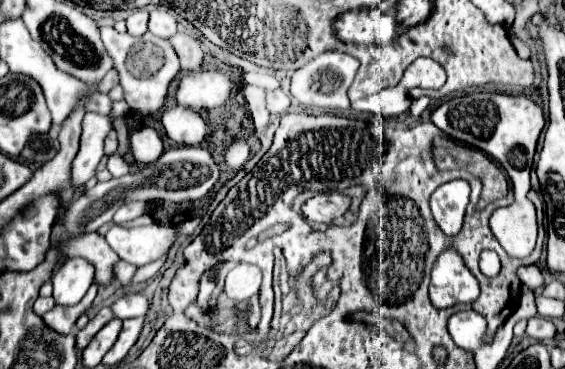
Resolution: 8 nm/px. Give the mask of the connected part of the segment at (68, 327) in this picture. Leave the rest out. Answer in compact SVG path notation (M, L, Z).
M92 285L92 287L88 289L88 293L84 295L84 299L82 299L78 305L72 305L72 307L56 305L52 311L48 311L48 313L44 315L44 323L46 323L50 329L54 329L54 331L58 331L58 333L62 333L62 335L70 333L70 331L74 329L76 319L92 305L96 293L98 293L98 285Z

